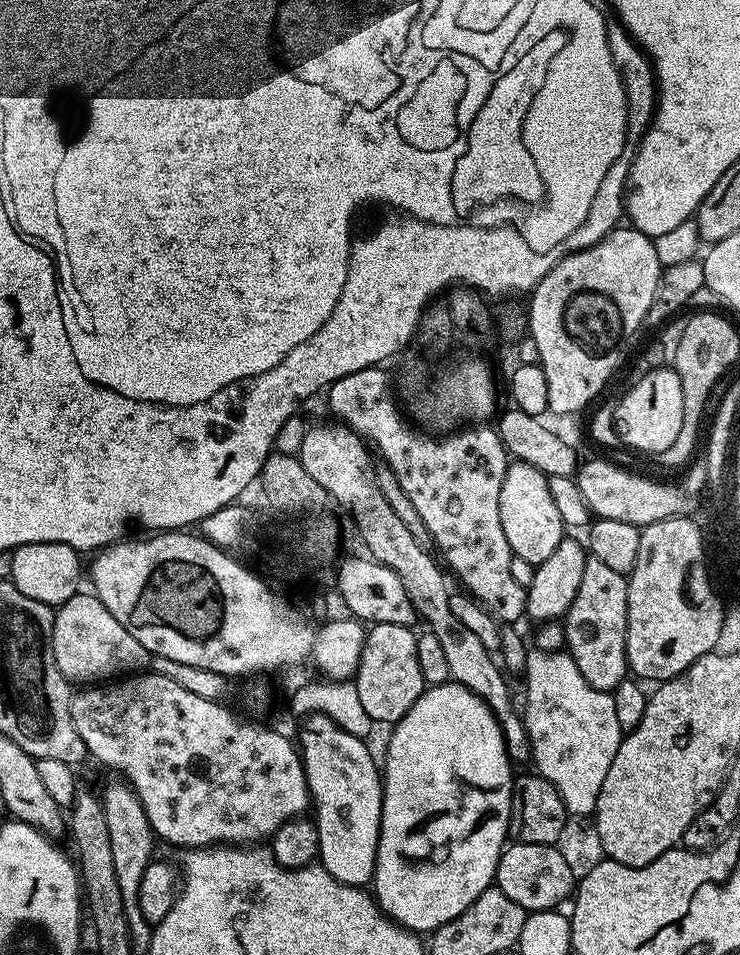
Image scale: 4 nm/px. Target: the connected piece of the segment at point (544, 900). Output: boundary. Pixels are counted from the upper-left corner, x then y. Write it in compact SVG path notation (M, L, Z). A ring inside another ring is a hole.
M511 843L500 853L495 887L526 912L547 912L567 901L574 892L574 879L556 844Z

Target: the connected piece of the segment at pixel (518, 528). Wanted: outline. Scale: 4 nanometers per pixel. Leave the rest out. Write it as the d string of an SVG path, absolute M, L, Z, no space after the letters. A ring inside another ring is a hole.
M521 460L509 463L506 478L502 478L502 494L498 494L498 506L502 514L502 530L506 534L506 542L510 542L513 556L526 558L532 565L546 562L550 553L558 546L558 542L565 539L566 529L562 522L562 514L558 514L558 506L554 506L554 498L550 498L548 477Z

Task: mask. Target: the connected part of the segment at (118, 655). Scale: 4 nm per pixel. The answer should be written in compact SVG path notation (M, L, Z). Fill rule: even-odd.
M77 592L54 614L54 656L71 684L90 684L141 671L152 655L106 608L95 593Z

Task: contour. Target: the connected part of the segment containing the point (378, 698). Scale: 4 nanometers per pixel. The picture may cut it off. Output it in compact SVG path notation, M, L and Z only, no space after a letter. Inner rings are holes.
M374 624L367 629L354 682L366 714L377 725L395 725L424 693L426 685L418 666L416 637L417 633L406 626Z

